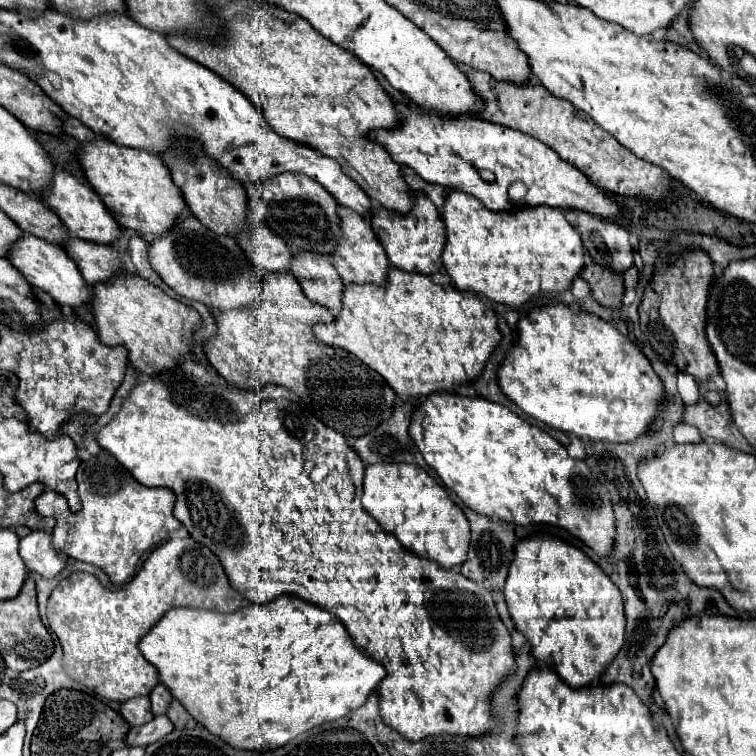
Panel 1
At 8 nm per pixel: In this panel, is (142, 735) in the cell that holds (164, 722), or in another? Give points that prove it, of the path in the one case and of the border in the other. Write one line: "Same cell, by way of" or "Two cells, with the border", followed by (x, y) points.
Same cell, by way of (152, 737)

